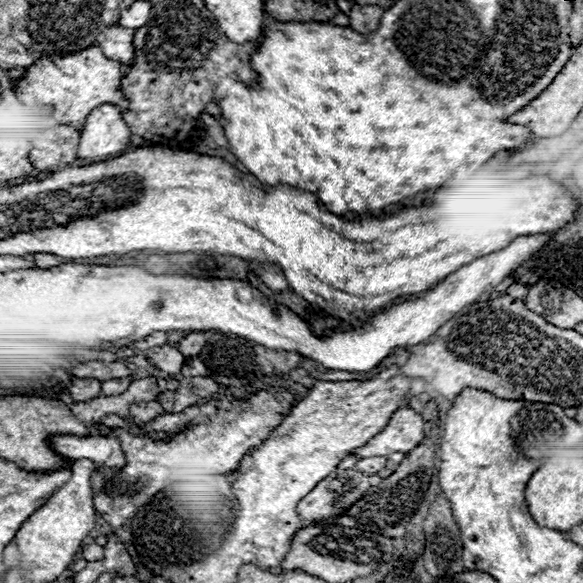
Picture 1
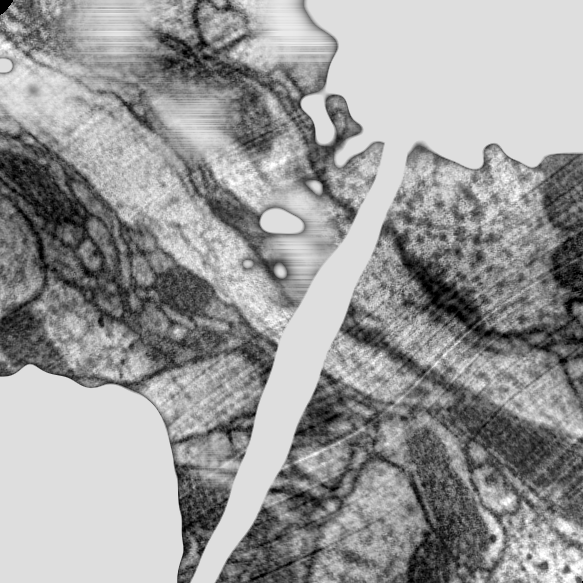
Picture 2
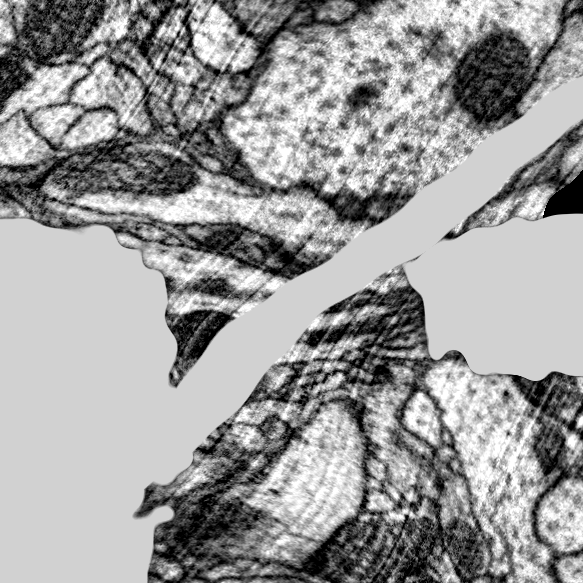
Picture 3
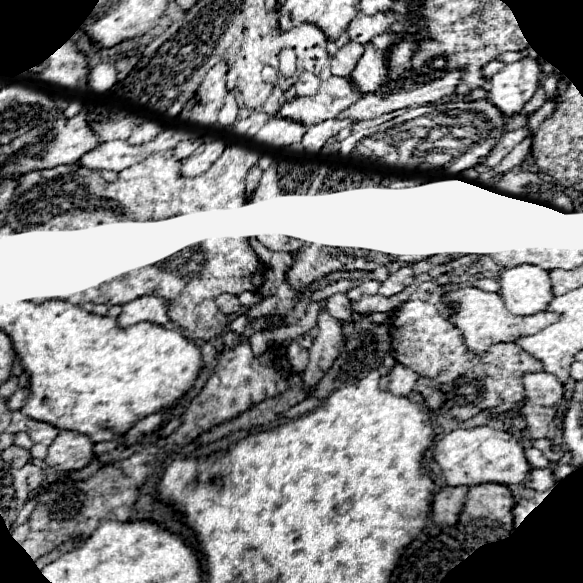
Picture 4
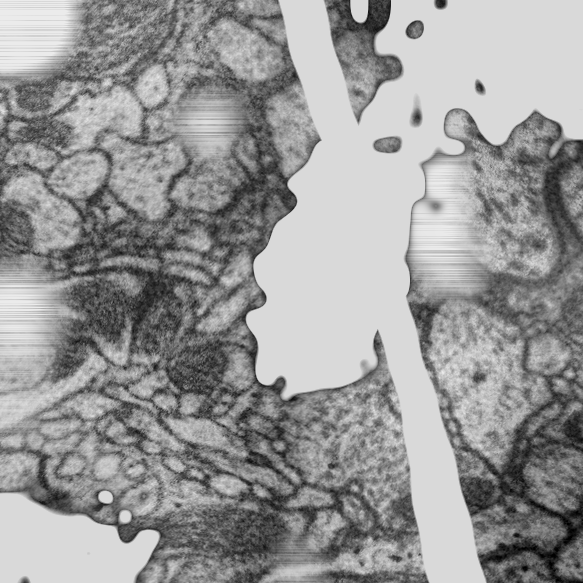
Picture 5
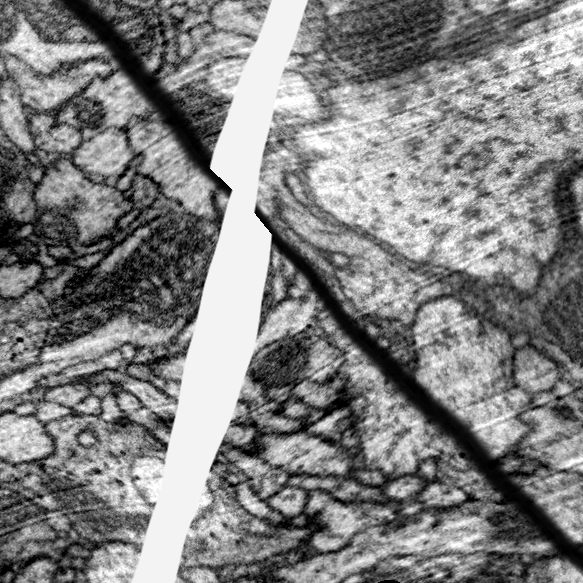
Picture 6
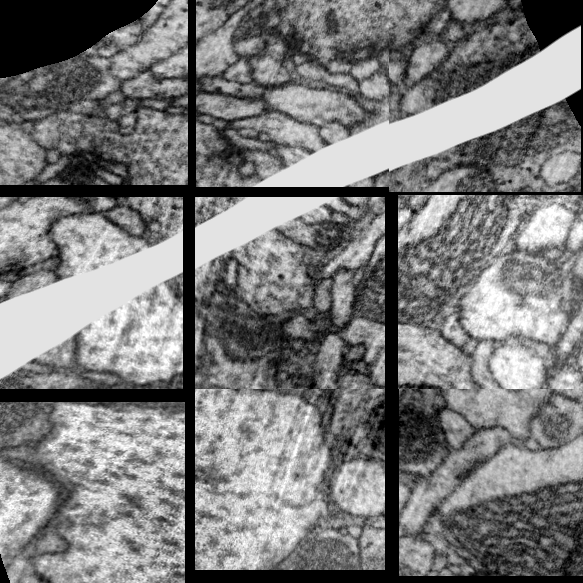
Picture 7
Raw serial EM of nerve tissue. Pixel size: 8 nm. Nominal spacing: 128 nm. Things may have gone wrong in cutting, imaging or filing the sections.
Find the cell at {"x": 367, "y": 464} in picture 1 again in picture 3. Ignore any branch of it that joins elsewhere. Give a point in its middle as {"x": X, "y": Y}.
{"x": 377, "y": 469}

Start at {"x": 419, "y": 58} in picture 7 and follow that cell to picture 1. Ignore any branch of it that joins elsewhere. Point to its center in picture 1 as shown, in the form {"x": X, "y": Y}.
{"x": 82, "y": 391}

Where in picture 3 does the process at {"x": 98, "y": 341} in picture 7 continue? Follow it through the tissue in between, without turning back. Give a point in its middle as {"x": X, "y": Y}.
{"x": 504, "y": 457}

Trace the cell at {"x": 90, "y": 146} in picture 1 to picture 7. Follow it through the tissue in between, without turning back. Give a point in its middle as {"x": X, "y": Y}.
{"x": 515, "y": 369}

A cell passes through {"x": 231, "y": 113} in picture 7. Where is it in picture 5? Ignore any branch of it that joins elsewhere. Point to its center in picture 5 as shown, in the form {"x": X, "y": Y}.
{"x": 203, "y": 432}

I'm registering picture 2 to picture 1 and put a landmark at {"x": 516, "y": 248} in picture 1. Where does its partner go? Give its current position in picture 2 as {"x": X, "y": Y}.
{"x": 483, "y": 401}

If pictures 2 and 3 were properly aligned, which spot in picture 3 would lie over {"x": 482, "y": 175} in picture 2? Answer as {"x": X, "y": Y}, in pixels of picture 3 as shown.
{"x": 350, "y": 66}

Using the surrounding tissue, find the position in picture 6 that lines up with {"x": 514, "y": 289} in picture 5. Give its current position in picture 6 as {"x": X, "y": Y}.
{"x": 496, "y": 295}

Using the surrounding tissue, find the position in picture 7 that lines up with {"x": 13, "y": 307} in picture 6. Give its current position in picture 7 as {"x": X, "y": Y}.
{"x": 541, "y": 176}

